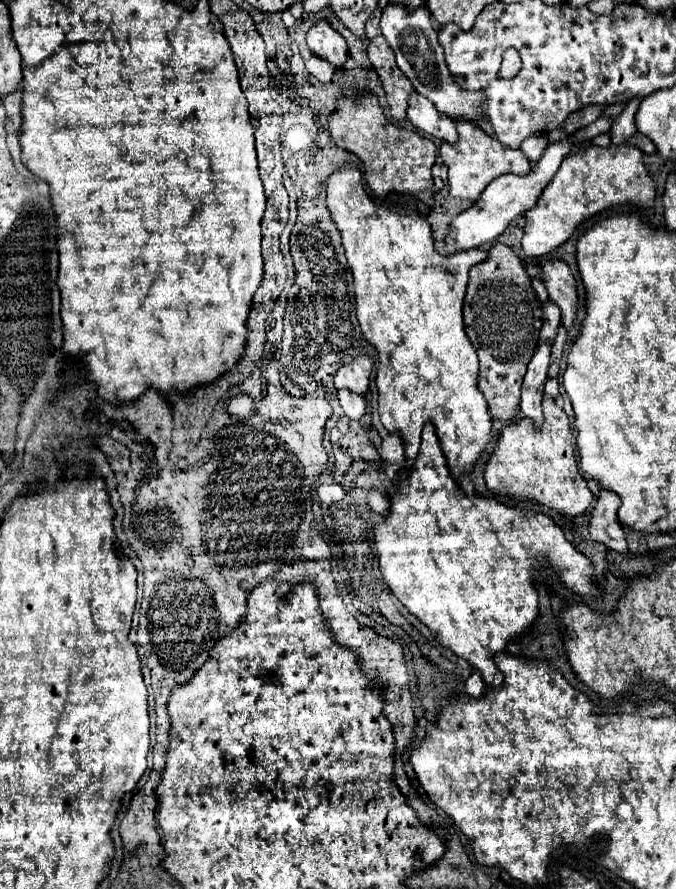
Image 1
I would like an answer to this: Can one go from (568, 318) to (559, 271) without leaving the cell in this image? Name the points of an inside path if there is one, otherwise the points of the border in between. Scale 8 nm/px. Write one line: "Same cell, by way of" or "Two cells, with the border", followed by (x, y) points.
Same cell, by way of (570, 294), (556, 282)

